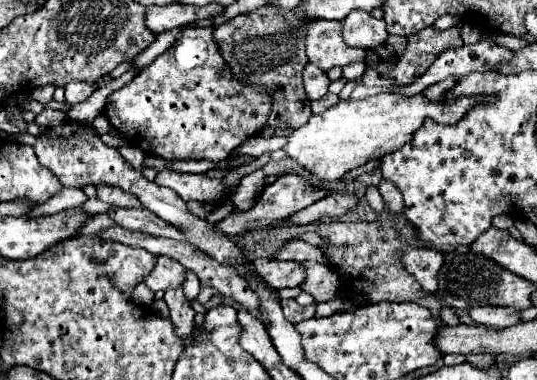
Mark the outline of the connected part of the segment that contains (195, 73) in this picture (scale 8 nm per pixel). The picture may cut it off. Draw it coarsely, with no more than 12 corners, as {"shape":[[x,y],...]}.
{"shape":[[213,26],[181,32],[105,116],[167,162],[261,134],[265,86],[231,76]]}

